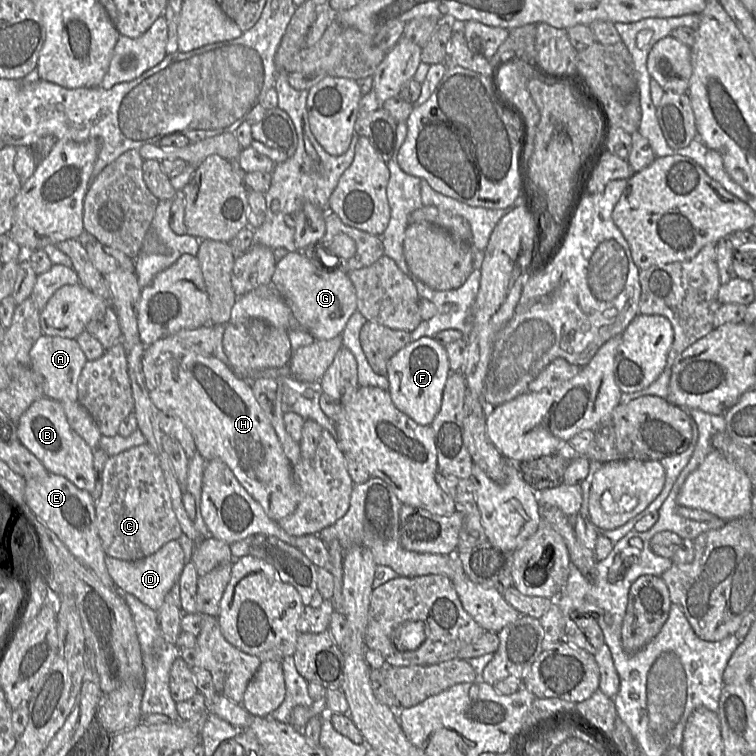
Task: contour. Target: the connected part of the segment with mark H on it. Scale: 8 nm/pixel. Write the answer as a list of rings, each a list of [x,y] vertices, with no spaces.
[[[164,337],[147,346],[142,366],[152,402],[160,411],[170,412],[181,419],[190,430],[197,451],[206,461],[223,461],[273,521],[278,523],[295,510],[299,501],[299,489],[292,478],[293,465],[284,454],[275,430],[255,398],[249,381],[237,375],[229,365],[215,356],[197,353],[174,337]]]

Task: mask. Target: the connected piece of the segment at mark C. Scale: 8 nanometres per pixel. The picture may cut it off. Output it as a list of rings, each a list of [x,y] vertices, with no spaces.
[[[148,443],[109,456],[101,480],[102,492],[95,502],[95,514],[106,555],[125,561],[140,560],[181,536],[163,471]]]

